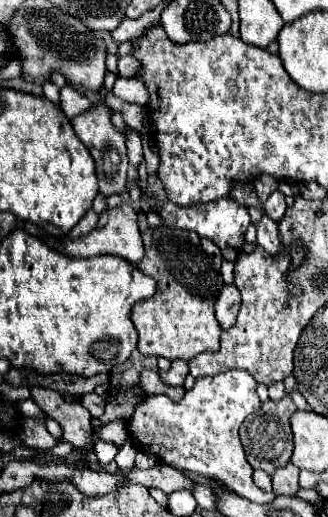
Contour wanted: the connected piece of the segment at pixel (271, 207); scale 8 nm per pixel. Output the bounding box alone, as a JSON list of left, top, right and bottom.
[263,191,287,223]

